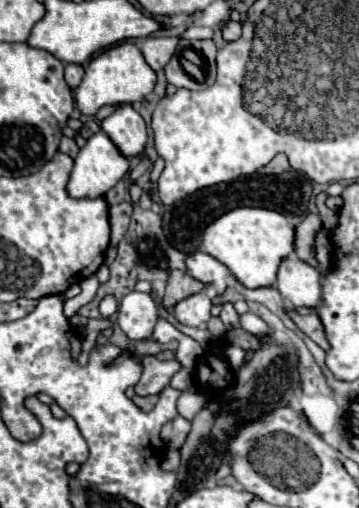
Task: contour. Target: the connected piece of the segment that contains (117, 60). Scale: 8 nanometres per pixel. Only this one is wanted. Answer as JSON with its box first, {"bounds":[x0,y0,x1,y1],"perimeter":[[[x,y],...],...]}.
{"bounds":[75,42,155,116],"perimeter":[[[133,42],[117,44],[99,56],[95,56],[87,68],[81,84],[75,88],[75,104],[85,116],[95,116],[95,112],[103,106],[115,106],[115,104],[133,104],[147,96],[155,86],[155,72],[141,56],[139,48]]]}

